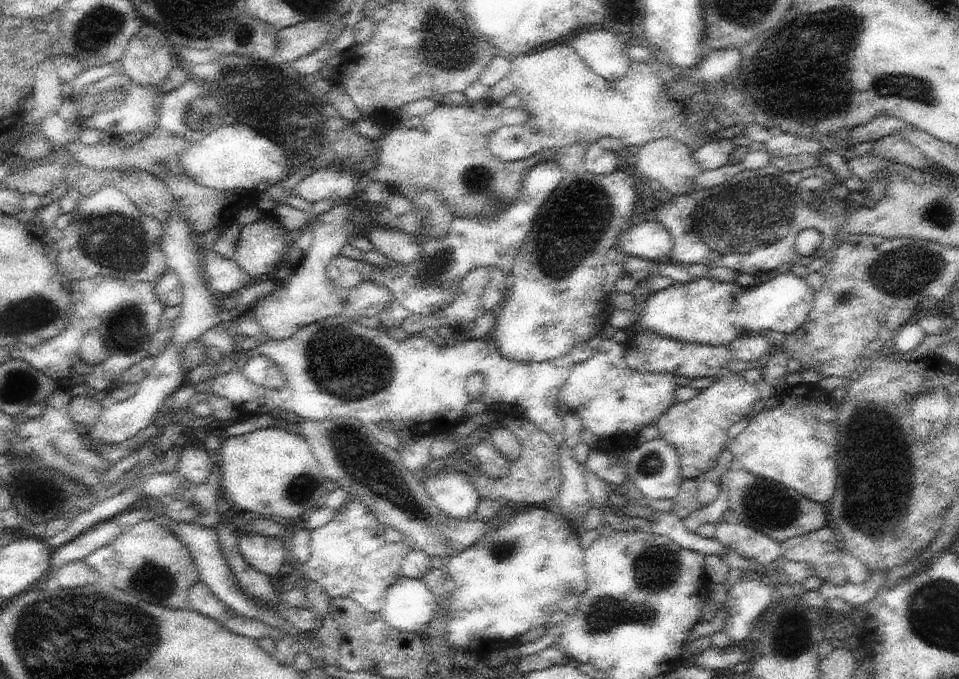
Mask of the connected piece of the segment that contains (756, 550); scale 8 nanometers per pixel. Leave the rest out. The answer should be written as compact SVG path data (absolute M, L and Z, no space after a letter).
M725 521L715 524L715 537L730 550L736 550L740 556L759 563L770 564L781 554L781 544L766 536L764 533L754 530L751 526L736 521Z

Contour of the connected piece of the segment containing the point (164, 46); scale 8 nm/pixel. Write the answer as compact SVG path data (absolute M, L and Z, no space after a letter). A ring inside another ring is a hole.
M144 22L130 39L120 62L133 81L162 87L178 60L169 38L157 26Z

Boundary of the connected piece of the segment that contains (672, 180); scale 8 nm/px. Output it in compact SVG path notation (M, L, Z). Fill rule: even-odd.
M668 137L648 141L642 146L640 153L636 154L632 159L632 162L640 170L640 172L634 170L635 174L643 174L650 180L658 180L662 188L670 192L674 197L696 191L695 181L705 171L696 160L695 152L689 146L686 146L686 143L681 143Z

